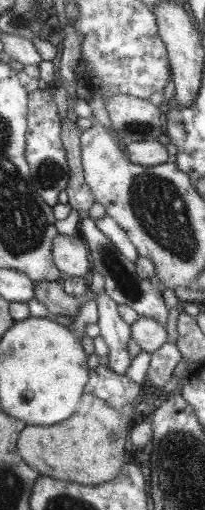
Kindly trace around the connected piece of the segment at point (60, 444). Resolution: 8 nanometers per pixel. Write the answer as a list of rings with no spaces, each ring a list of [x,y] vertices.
[[[84,393],[80,405],[68,419],[54,427],[26,427],[17,439],[17,451],[26,464],[44,477],[74,481],[82,485],[106,483],[114,479],[124,463],[124,445],[130,426],[120,411],[109,407],[95,395]]]

